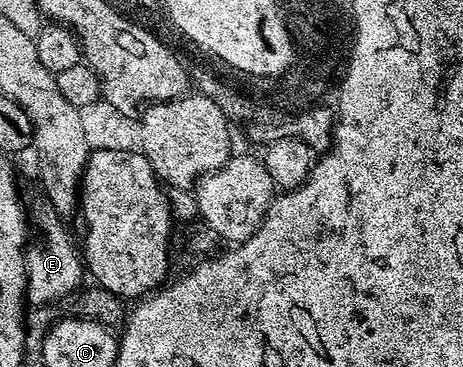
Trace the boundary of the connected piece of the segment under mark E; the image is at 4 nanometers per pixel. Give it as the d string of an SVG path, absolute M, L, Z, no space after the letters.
M43 205L35 215L32 215L32 227L33 230L35 227L36 230L42 232L35 239L33 236L32 242L25 250L27 302L29 304L34 302L58 303L83 286L83 256L80 254L79 246L77 249L74 245L69 229L66 228L69 227L67 220L61 219L54 207Z

